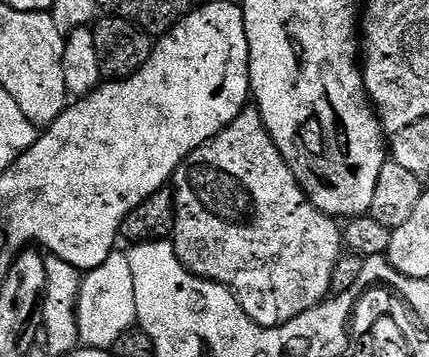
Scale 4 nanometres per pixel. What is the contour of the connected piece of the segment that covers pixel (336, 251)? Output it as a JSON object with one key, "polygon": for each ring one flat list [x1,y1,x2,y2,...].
{"polygon":[[245,107,214,140,195,149,180,164,174,178,174,196,176,199,176,226,172,229,170,240,173,247,176,248,178,259,196,277,205,277,208,281,217,281,219,285,228,286,236,294,236,299,246,311,248,318,254,323,265,325,268,329,275,325,284,325,290,319,325,304,326,298,332,293,331,276,334,274,335,263,342,254,341,226,328,214,318,211,308,202,300,185,294,179,290,167,282,159,278,147,270,139,260,118,260,112,255,107]]}

